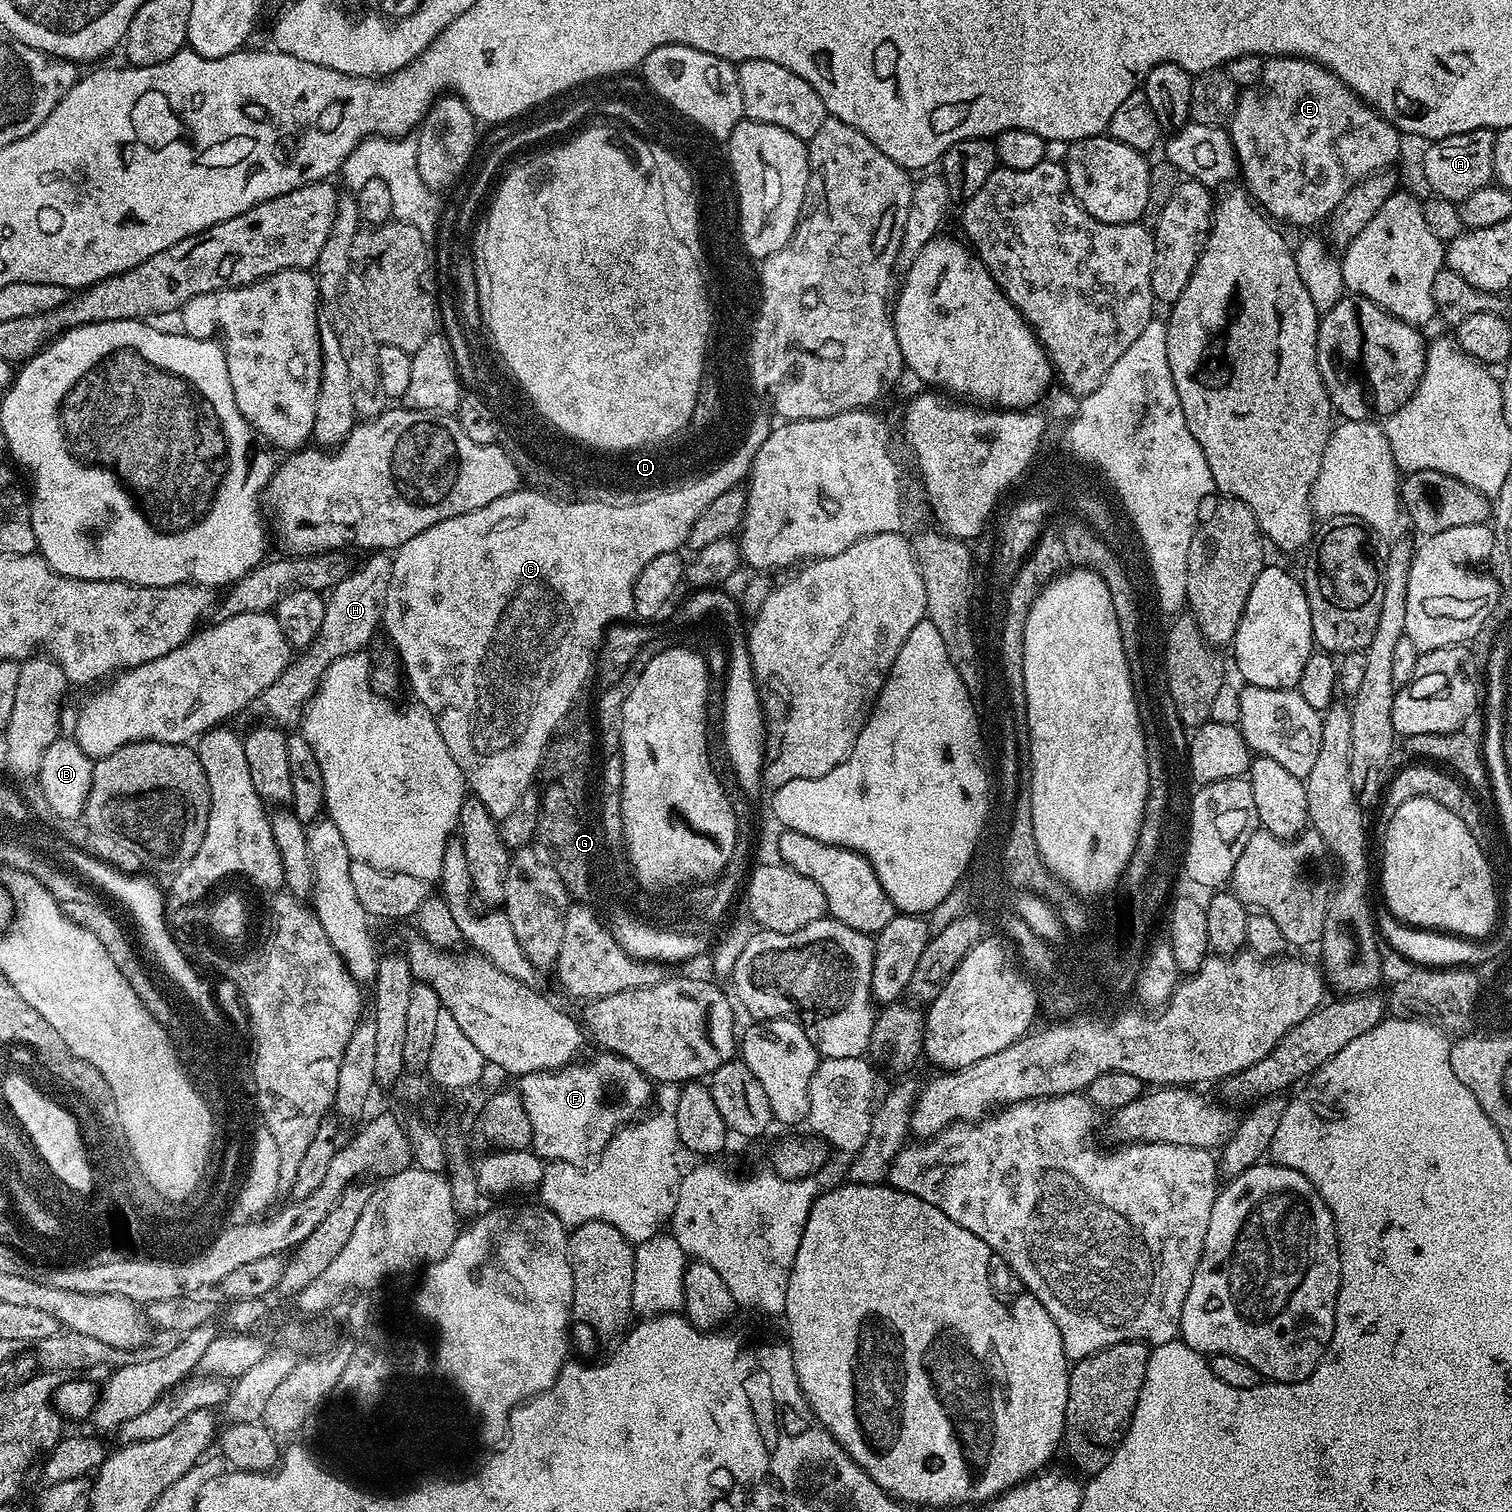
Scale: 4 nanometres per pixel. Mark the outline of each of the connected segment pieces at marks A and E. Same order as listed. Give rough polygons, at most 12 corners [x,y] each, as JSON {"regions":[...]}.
{"regions":[[[1490,128],[1431,141],[1424,176],[1459,202],[1493,183]],[[1269,59],[1232,145],[1273,221],[1327,221],[1402,133],[1328,68]]]}

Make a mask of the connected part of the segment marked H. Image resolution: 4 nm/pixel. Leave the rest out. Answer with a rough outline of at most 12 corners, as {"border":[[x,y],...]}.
{"border":[[376,550],[327,593],[322,630],[254,701],[301,723],[330,662],[381,627],[392,556]]}

